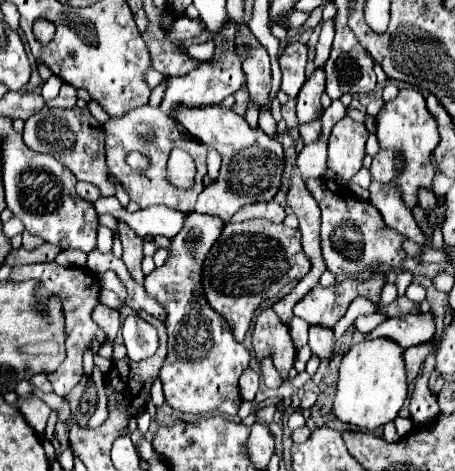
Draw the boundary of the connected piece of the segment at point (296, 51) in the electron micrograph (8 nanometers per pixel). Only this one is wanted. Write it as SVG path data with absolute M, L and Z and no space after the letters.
M289 42L279 56L279 64L283 70L283 92L293 100L299 94L299 88L305 80L305 64L307 64L307 44Z

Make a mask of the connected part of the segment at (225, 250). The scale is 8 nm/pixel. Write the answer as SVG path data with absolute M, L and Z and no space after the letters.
M261 218L225 224L223 234L215 242L215 248L211 248L207 260L209 262L203 264L203 276L207 276L203 278L207 300L223 318L229 320L239 342L243 342L251 328L255 310L287 284L299 282L311 270L311 262L301 248L301 232Z

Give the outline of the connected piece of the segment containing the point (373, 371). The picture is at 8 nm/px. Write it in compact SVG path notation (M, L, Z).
M373 338L355 344L341 360L333 412L345 424L375 430L391 422L409 394L403 348L391 338Z

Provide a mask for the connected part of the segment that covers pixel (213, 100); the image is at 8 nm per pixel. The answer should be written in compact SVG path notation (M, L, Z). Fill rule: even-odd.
M227 50L213 64L201 64L199 68L191 70L185 76L169 76L165 80L165 96L159 110L167 116L173 116L179 108L203 108L203 106L219 104L225 96L233 94L243 84L243 80L245 80L245 72L241 70L239 58L235 54L229 54Z

